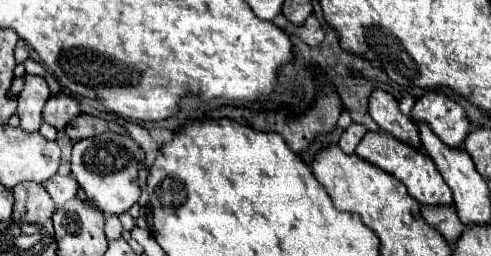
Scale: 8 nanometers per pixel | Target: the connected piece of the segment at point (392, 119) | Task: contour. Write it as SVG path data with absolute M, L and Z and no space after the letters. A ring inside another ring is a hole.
M374 90L370 94L370 100L368 100L368 112L372 116L372 120L388 134L392 134L394 138L414 146L414 148L420 148L420 138L418 138L418 132L416 132L416 124L404 116L398 108L398 102L394 100L394 96L390 96L388 92L384 90Z

